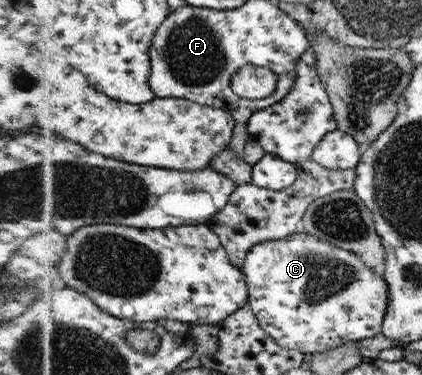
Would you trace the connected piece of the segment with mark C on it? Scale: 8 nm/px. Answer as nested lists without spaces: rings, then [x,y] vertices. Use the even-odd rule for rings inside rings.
[[[307,233],[262,242],[252,249],[243,267],[250,283],[249,306],[260,318],[263,329],[283,348],[304,354],[321,353],[343,343],[359,342],[382,333],[389,304],[389,283],[383,273],[371,270],[359,256]]]

